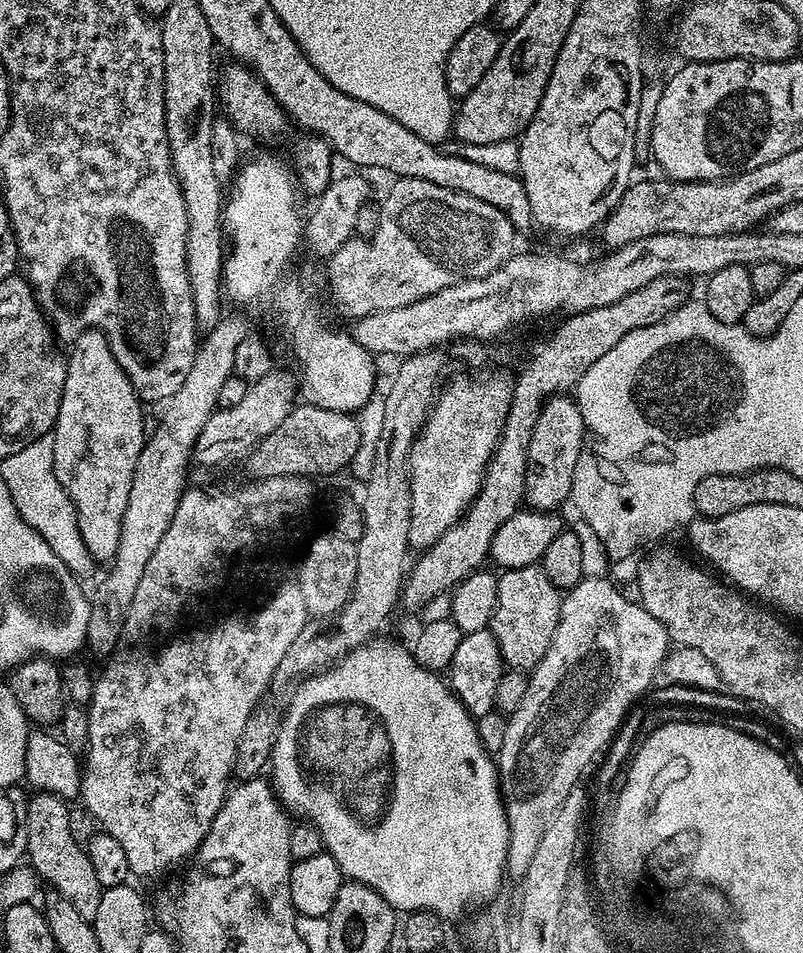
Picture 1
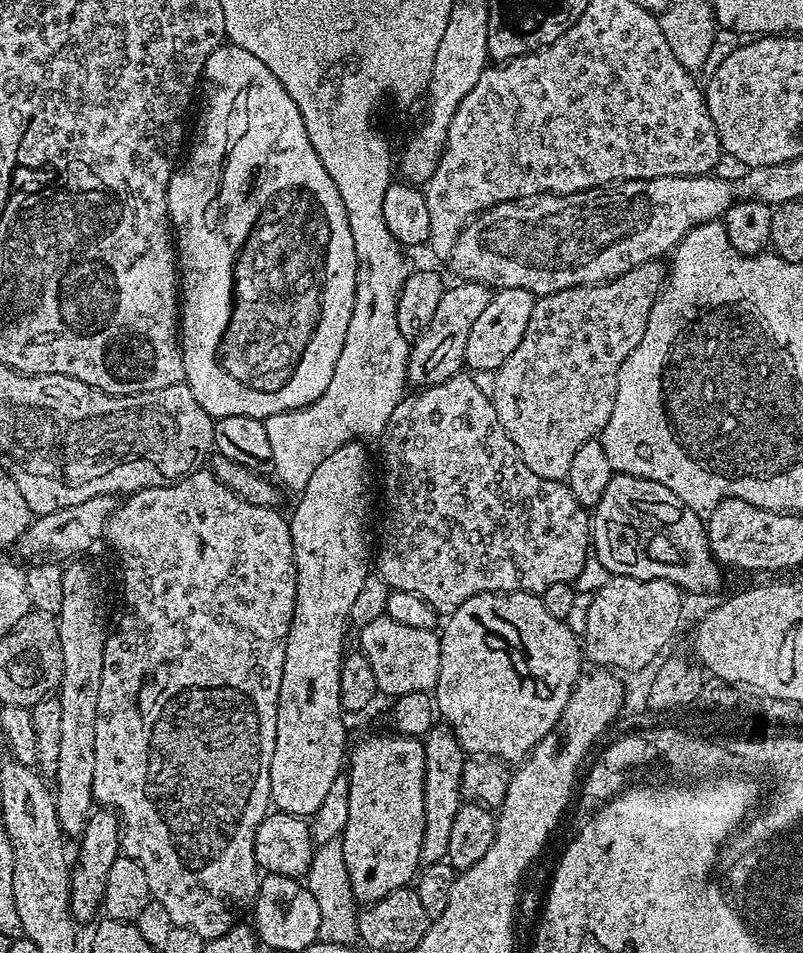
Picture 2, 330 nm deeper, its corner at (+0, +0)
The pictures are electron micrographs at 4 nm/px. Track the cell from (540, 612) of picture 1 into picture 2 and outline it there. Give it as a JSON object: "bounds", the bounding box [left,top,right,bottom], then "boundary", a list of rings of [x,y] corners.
{"bounds":[434,592,582,762],"boundary":[[[483,592],[474,594],[474,598],[466,598],[458,610],[454,610],[447,617],[444,624],[444,632],[439,633],[440,649],[442,650],[442,666],[438,672],[438,682],[434,689],[434,707],[455,733],[465,753],[477,756],[486,754],[487,756],[497,756],[499,760],[505,762],[523,762],[527,760],[529,754],[556,728],[556,723],[562,718],[567,704],[570,702],[570,694],[574,690],[576,683],[580,681],[582,667],[580,668],[580,654],[582,658],[582,644],[567,627],[565,621],[554,618],[546,610],[541,597],[534,592]]]}

